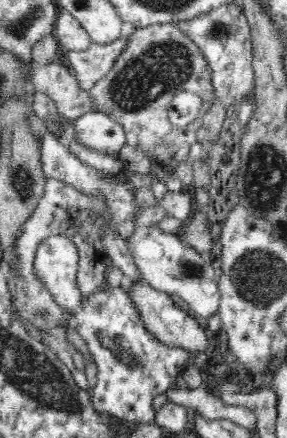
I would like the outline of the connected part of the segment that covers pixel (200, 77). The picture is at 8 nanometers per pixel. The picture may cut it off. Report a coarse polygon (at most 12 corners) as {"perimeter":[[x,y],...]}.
{"perimeter":[[175,24],[127,27],[95,110],[166,166],[197,141],[168,105],[216,104],[212,68]]}

